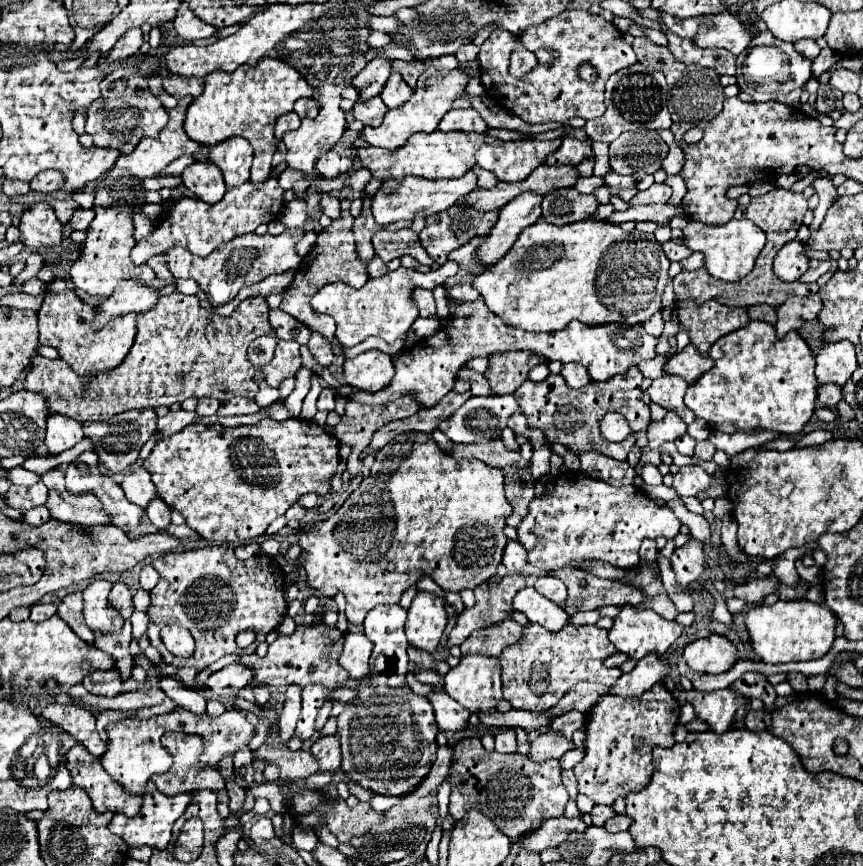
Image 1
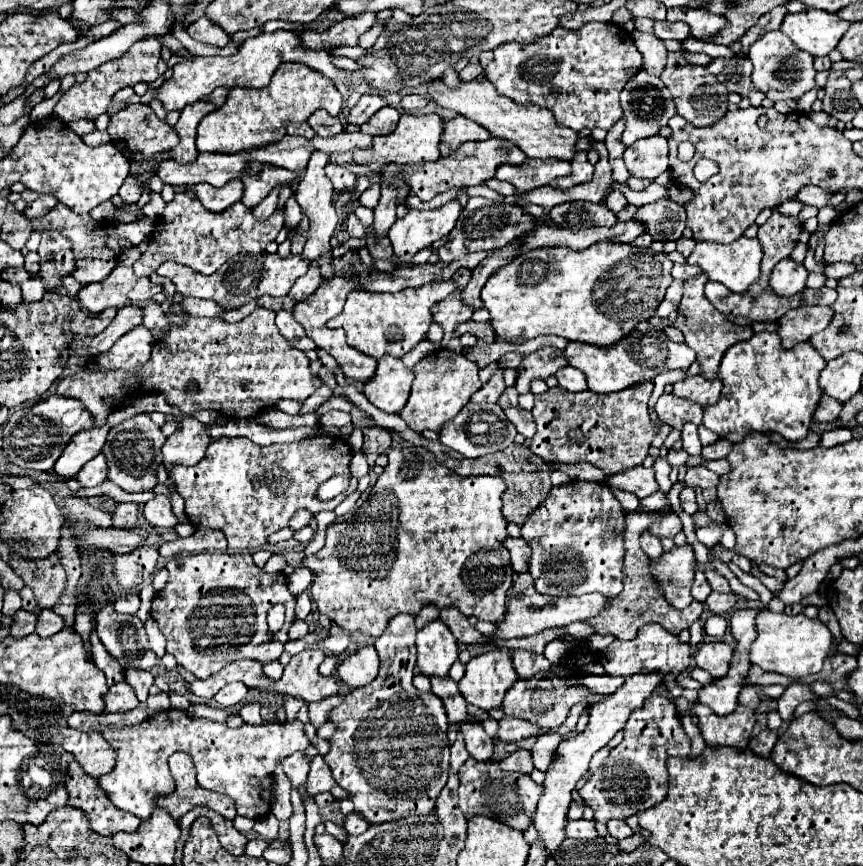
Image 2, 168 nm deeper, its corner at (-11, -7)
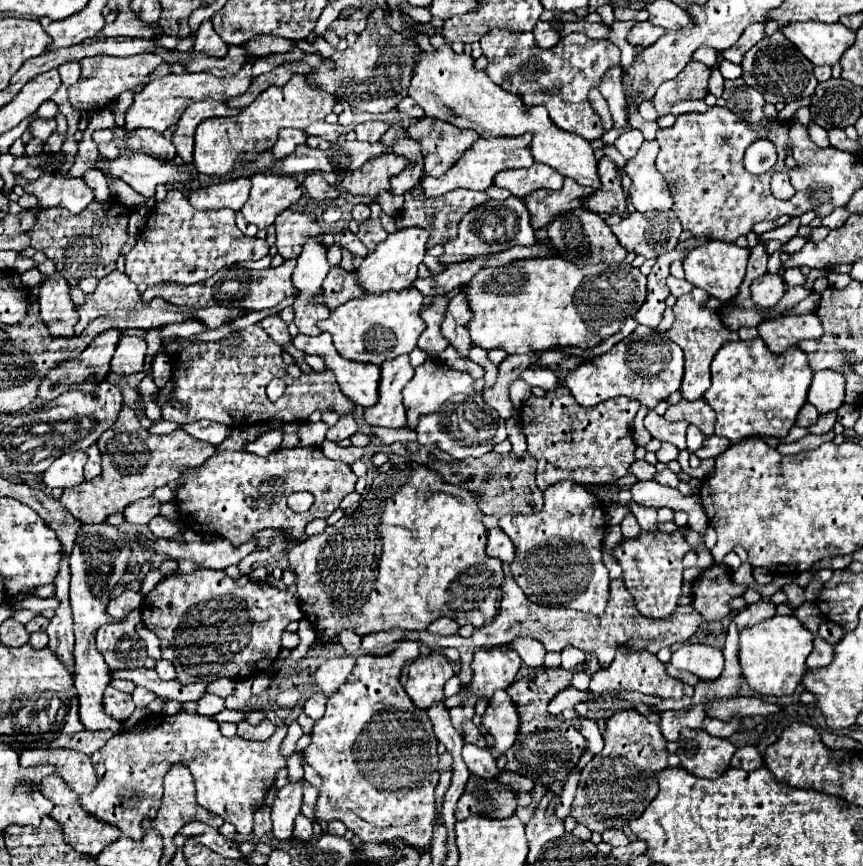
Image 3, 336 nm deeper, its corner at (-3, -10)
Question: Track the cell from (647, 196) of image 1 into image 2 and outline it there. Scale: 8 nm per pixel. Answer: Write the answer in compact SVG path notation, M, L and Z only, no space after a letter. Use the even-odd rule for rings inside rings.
M663 198L653 204L645 204L637 210L635 220L647 224L647 232L653 240L679 240L685 230L685 206Z

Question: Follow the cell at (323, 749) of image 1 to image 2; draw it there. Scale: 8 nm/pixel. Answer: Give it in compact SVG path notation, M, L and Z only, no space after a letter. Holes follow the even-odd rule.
M319 754L313 758L311 768L309 768L309 778L307 778L307 792L311 796L321 794L321 792L331 792L335 786L333 774L329 772L329 766L325 764L325 758Z

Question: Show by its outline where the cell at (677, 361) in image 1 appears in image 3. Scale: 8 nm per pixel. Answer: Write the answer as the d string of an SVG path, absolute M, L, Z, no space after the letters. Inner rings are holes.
M699 399L697 403L679 401L677 405L669 405L665 419L667 421L687 421L689 425L699 427L699 431L705 437L711 437L715 429L715 411L703 399Z

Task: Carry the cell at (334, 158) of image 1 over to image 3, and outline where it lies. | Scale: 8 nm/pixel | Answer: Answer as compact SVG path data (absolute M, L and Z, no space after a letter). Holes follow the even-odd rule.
M311 173L303 179L303 185L307 189L307 195L315 201L327 201L327 199L337 199L339 197L339 191L335 187L331 187L323 177L321 173Z

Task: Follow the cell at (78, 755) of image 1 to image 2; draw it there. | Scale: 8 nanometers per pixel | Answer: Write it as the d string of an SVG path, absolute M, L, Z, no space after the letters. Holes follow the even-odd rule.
M73 760L69 764L65 784L69 790L69 806L85 810L93 832L107 836L115 832L135 832L139 828L141 820L111 804L99 782L85 774L79 762Z

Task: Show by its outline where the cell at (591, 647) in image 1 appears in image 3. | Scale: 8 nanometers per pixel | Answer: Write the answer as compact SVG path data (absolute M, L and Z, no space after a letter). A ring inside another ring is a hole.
M495 691L489 699L489 707L483 715L483 725L489 729L493 737L493 749L497 753L505 753L515 743L519 715L513 703L509 703L509 695L505 691Z

